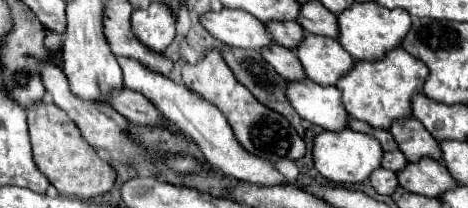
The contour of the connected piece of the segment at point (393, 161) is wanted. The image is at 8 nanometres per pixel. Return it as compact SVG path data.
M385 151L383 153L383 161L381 161L381 167L385 167L385 169L391 169L391 171L397 171L397 169L401 169L401 167L405 167L407 165L407 159L403 159L403 155L401 155L401 151Z

